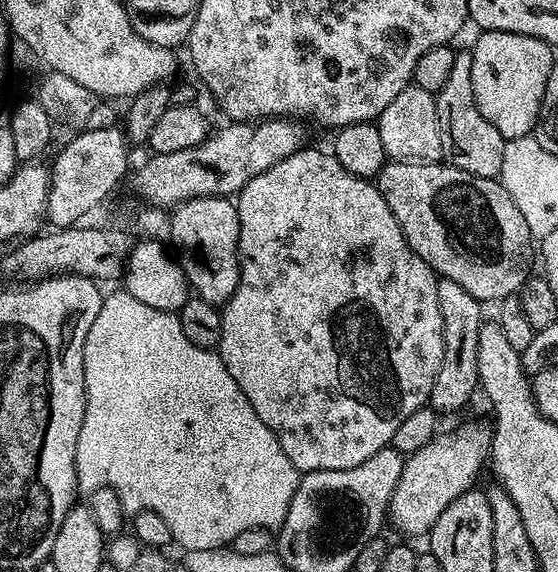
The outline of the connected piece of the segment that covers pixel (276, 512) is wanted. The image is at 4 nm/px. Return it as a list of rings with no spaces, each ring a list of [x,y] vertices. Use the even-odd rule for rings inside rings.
[[[118,290],[104,297],[101,309],[91,322],[91,330],[87,330],[87,342],[83,346],[83,370],[85,371],[85,413],[83,426],[79,430],[79,442],[75,446],[75,470],[77,486],[83,493],[97,492],[100,488],[110,488],[117,495],[123,507],[134,514],[141,511],[153,511],[159,514],[173,535],[173,540],[182,544],[185,552],[195,550],[215,550],[232,545],[233,539],[243,530],[267,528],[280,529],[287,518],[287,510],[291,506],[291,498],[297,489],[299,473],[296,466],[283,454],[283,446],[279,446],[279,438],[267,426],[263,426],[263,418],[255,414],[255,406],[247,402],[247,394],[239,390],[235,378],[227,374],[227,366],[223,366],[220,355],[214,349],[200,348],[189,341],[183,334],[180,315],[155,310],[155,306],[147,306],[139,302],[139,298],[131,298],[131,294]]]

